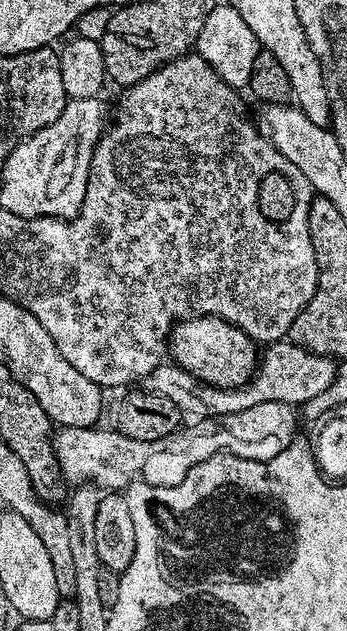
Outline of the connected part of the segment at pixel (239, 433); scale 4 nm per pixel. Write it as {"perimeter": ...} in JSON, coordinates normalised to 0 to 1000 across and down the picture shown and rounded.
{"perimeter":[[[746,637],[715,650],[692,650],[692,656],[657,656],[654,659],[571,666],[550,678],[516,677],[510,685],[478,691],[467,697],[395,697],[369,694],[354,685],[274,675],[268,678],[182,678],[170,677],[153,686],[156,718],[167,727],[167,737],[179,746],[179,758],[193,769],[268,767],[285,777],[360,777],[406,758],[438,770],[507,770],[530,764],[536,753],[576,732],[614,731],[625,716],[666,716],[689,723],[697,732],[735,735],[769,735],[784,726],[795,726],[821,710],[850,702],[847,689],[859,685],[862,648],[841,640],[818,637]]]}

